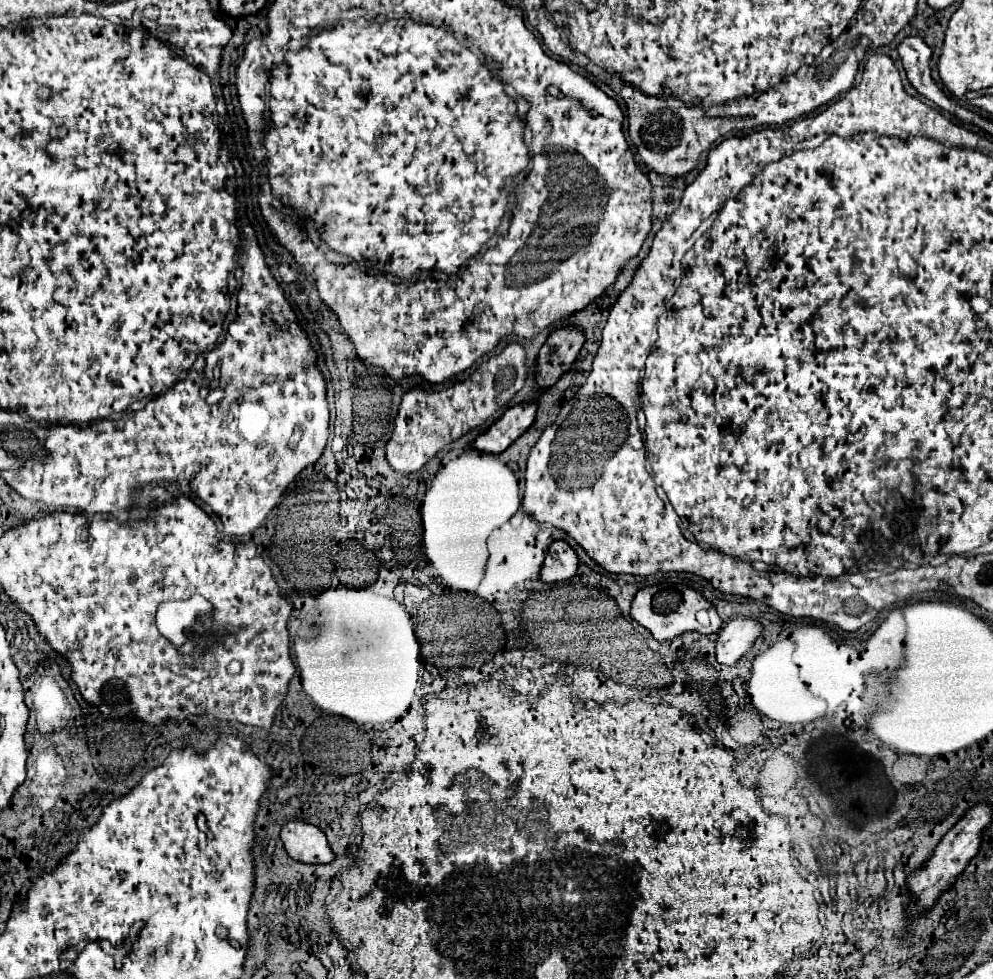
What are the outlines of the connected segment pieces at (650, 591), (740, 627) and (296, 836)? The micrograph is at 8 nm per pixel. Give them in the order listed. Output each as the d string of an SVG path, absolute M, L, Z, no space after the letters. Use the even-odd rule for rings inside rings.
M658 583L658 585L650 585L650 587L644 587L636 593L634 601L632 601L632 611L630 615L640 623L644 625L658 641L670 641L674 639L676 635L684 633L684 631L698 631L698 633L716 633L718 627L722 627L722 621L718 617L718 611L716 607L696 589L680 583L680 585L668 585L668 583ZM700 609L708 609L710 611L710 625L708 627L702 627L698 621L696 621L696 611Z
M734 619L720 629L716 641L716 659L722 665L734 667L762 635L762 623L754 619Z
M286 823L282 827L282 843L288 855L302 863L332 863L336 859L326 835L310 823Z

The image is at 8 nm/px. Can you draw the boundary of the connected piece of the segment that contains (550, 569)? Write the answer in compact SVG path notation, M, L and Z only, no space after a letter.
M562 539L554 541L546 553L540 579L544 583L556 583L556 581L566 581L576 575L578 569L578 555L576 551Z

